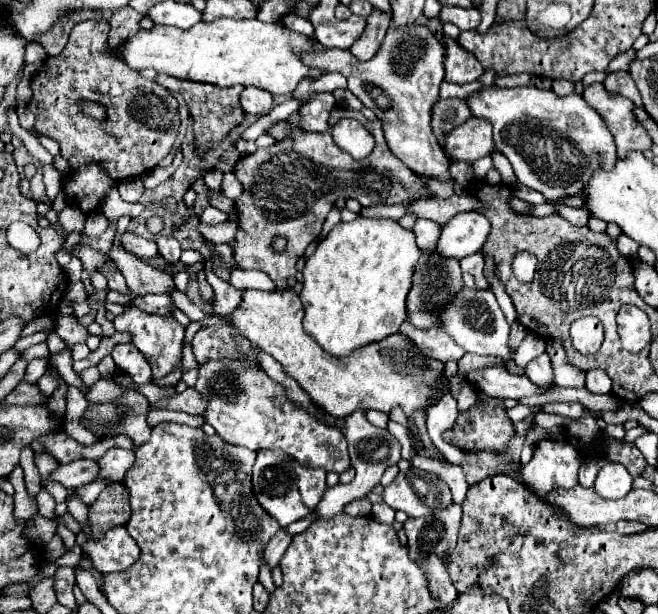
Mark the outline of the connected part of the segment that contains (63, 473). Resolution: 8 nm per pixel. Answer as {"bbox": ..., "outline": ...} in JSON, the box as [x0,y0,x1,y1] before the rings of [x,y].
{"bbox":[50,459,96,489],"outline":[[[78,459],[70,463],[58,463],[58,467],[50,473],[50,481],[64,485],[66,489],[78,489],[96,479],[96,463],[90,459]]]}

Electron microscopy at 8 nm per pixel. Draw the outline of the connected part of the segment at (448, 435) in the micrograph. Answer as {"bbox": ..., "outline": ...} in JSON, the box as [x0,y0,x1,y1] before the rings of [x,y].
{"bbox":[444,395,514,449],"outline":[[[480,395],[482,403],[458,415],[456,425],[444,431],[444,441],[462,449],[504,449],[514,435],[512,421],[504,411],[502,399]]]}

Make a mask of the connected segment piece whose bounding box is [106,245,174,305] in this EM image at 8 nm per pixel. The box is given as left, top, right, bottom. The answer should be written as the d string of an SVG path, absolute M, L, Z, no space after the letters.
M112 245L106 255L110 255L110 259L116 263L128 285L126 295L110 289L106 302L126 305L133 298L146 293L166 293L168 289L174 289L174 279L170 275L142 263L136 255L126 253L120 245Z

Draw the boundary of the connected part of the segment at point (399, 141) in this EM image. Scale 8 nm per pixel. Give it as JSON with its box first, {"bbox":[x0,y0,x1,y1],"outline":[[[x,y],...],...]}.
{"bbox":[304,23,450,181],"outline":[[[414,23],[404,29],[390,27],[378,53],[368,61],[358,61],[348,51],[326,49],[316,43],[314,51],[304,55],[304,63],[326,71],[338,71],[346,77],[347,88],[384,123],[384,135],[390,151],[412,173],[426,179],[450,181],[450,161],[436,145],[436,137],[432,137],[430,127],[430,111],[438,101],[438,89],[444,79],[444,55],[446,51],[442,43],[426,27]]]}

